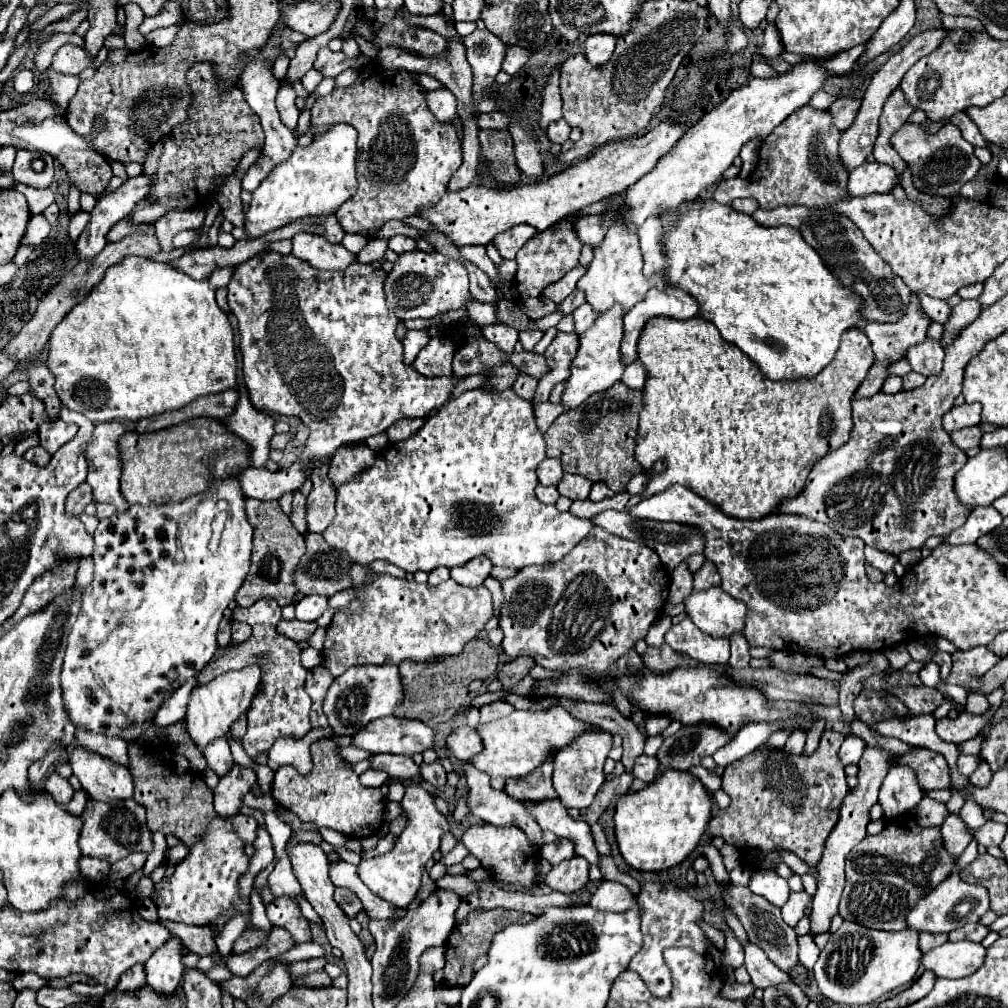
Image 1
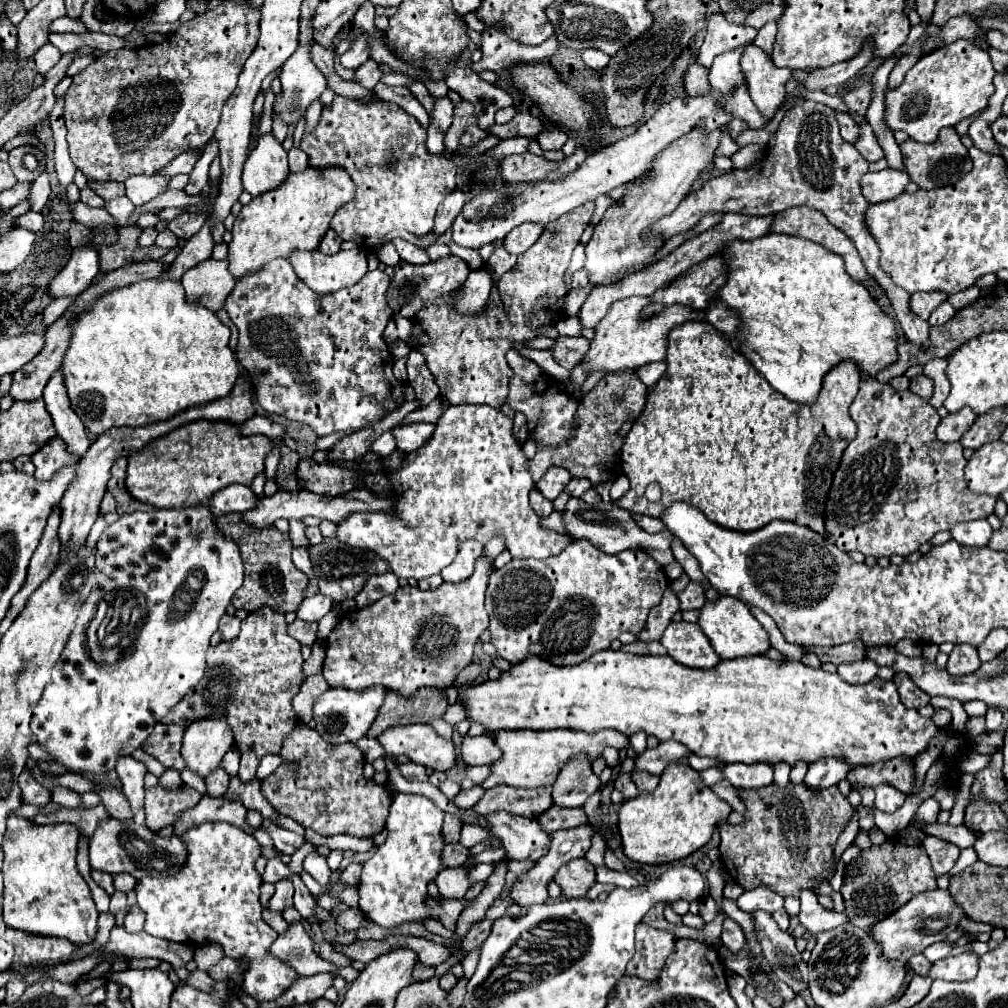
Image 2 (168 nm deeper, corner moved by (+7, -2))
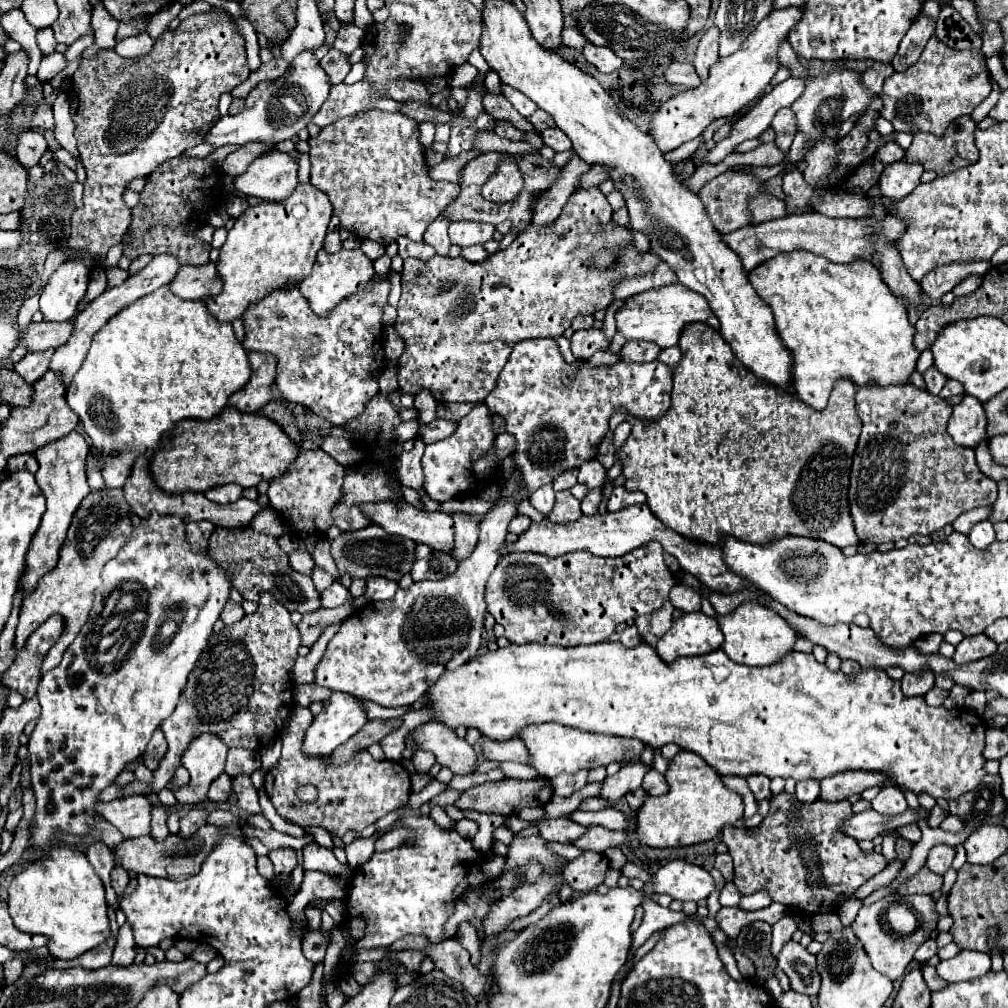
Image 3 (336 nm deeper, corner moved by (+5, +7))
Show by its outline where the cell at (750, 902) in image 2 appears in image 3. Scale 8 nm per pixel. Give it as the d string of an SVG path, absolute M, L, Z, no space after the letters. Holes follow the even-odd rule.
M757 891L753 895L741 897L741 901L739 901L739 909L747 909L747 911L759 911L769 905L771 905L771 897L765 891Z

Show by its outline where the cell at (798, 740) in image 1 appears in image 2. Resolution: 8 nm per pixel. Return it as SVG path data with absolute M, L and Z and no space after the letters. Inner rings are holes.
M777 762L777 766L775 766L775 784L779 784L781 788L785 788L787 786L787 782L789 782L789 772L791 772L791 766L785 766L785 762Z

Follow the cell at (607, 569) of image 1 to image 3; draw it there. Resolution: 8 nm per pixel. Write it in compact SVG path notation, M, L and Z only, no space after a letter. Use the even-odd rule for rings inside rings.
M655 541L641 545L633 553L623 557L605 559L585 551L567 553L559 557L547 557L539 553L513 553L505 555L495 567L485 587L487 611L499 625L505 627L505 637L515 643L541 643L541 645L589 645L605 641L619 623L627 623L639 615L661 609L675 585L673 573L663 561L663 547Z

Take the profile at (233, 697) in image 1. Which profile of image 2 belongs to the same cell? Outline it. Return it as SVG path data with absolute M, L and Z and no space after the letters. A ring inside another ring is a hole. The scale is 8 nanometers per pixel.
M201 718L185 728L181 756L189 770L205 778L221 764L223 754L233 742L233 732L225 718Z

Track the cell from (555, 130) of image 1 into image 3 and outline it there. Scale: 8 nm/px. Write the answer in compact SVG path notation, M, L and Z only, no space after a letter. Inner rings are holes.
M557 127L541 131L541 139L543 139L543 143L545 143L547 147L551 147L555 153L561 153L561 151L569 151L569 149L571 149L569 137L567 137L561 129L557 129Z

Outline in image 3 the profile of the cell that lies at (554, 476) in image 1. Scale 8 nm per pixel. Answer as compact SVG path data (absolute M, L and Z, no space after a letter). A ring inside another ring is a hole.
M569 469L569 471L561 473L561 475L553 481L553 489L555 489L555 491L571 489L575 483L577 483L577 469Z

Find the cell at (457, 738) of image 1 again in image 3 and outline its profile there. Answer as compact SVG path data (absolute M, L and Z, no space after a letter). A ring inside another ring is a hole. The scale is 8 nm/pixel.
M509 739L509 741L483 741L483 753L491 761L517 761L517 763L529 763L527 747L521 739Z

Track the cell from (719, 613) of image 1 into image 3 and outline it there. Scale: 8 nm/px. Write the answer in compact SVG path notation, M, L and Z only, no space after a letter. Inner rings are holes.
M741 603L731 615L719 615L717 621L725 635L725 643L721 647L735 663L763 667L773 665L775 661L783 661L787 653L793 653L793 645L797 641L795 631L781 615L759 603Z

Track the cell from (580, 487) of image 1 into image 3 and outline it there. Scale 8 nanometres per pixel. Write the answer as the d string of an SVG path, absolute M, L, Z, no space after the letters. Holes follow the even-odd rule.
M591 459L579 467L579 483L587 485L589 489L601 487L605 483L605 475L607 475L607 471L597 459Z

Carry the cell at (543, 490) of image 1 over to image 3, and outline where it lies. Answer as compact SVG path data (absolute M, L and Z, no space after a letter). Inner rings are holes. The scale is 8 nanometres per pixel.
M543 485L539 487L535 493L531 493L529 497L529 503L543 515L547 515L553 507L553 501L555 501L555 491L551 485Z

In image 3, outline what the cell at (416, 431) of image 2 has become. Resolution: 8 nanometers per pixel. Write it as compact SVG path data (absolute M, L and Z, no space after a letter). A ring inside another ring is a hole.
M437 419L425 427L419 427L419 435L423 437L425 443L435 443L441 439L451 437L451 433L455 433L457 423L455 421L447 421L447 419Z

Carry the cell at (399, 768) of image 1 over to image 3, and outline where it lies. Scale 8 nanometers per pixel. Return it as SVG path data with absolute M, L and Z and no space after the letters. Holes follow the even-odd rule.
M419 749L419 751L413 755L413 765L415 765L417 771L429 773L429 769L435 765L435 755L429 753L429 751L421 751L421 749Z

